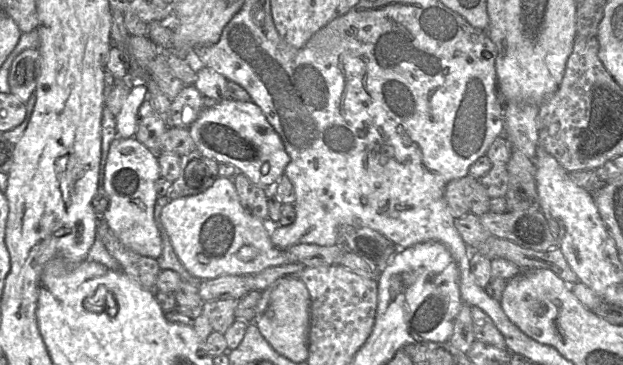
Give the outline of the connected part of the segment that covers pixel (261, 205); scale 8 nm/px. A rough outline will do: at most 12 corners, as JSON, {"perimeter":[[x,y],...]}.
{"perimeter":[[243,173],[233,182],[244,210],[269,224],[265,189]]}

